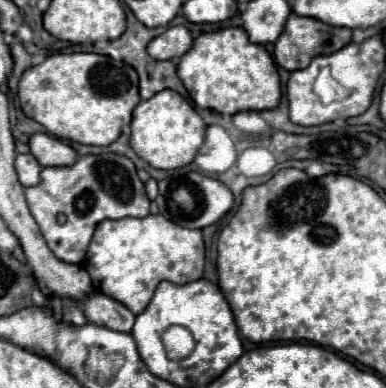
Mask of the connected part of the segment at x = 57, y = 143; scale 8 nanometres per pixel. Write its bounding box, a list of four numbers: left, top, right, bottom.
[29,133,77,167]

